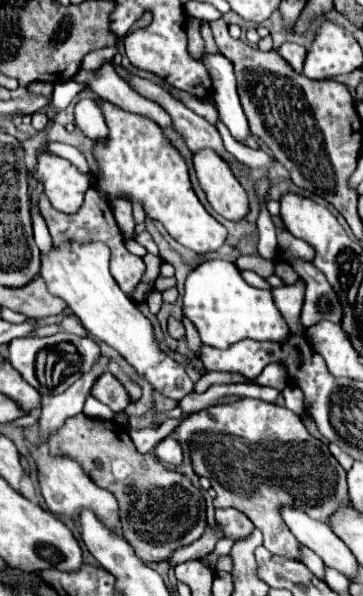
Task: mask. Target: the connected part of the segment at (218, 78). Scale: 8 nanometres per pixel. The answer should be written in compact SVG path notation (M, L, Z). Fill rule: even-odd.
M204 53L206 57L206 67L212 77L212 87L214 87L214 101L220 113L220 121L228 127L232 137L244 145L244 141L252 135L246 115L240 107L240 99L236 93L236 77L232 63L224 55L210 55Z

